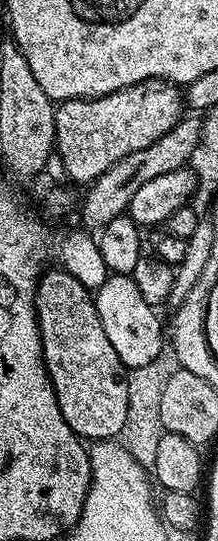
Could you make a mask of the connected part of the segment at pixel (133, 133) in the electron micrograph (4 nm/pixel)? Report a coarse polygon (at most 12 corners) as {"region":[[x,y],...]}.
{"region":[[144,80],[53,109],[56,155],[88,186],[182,119]]}

